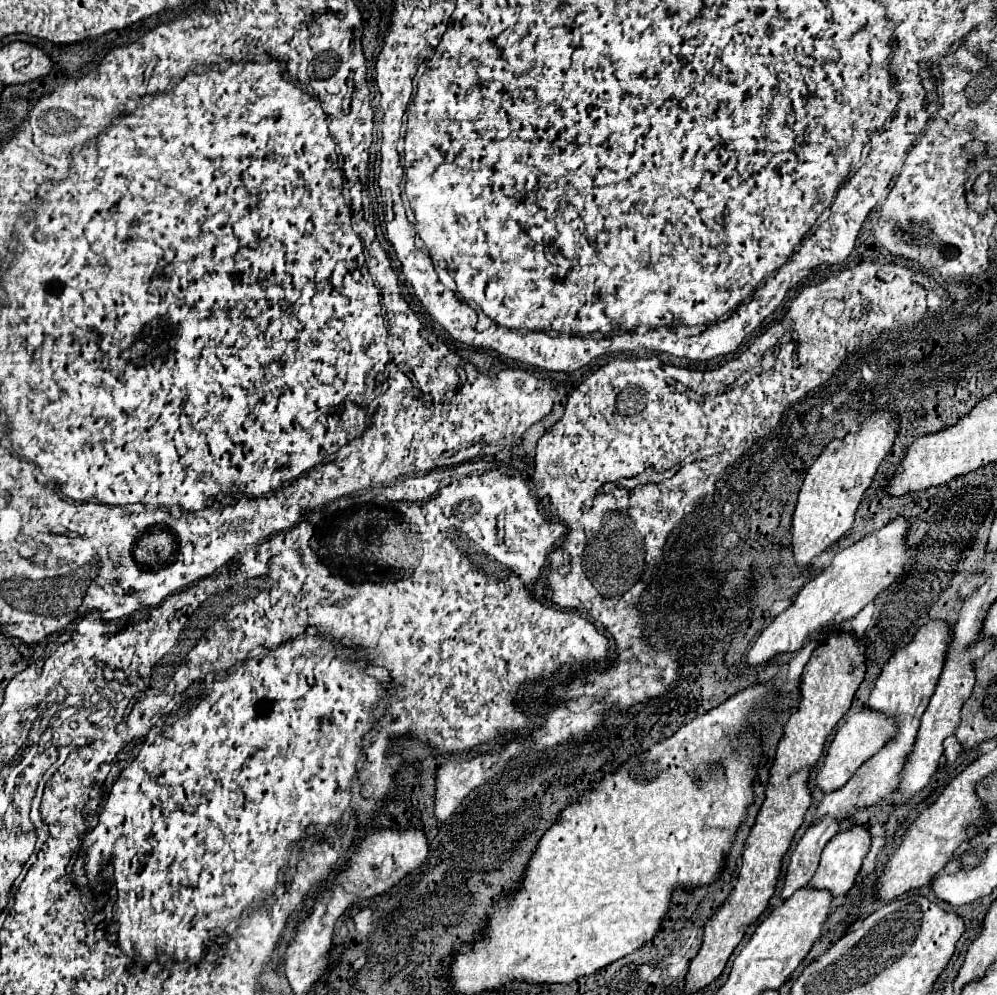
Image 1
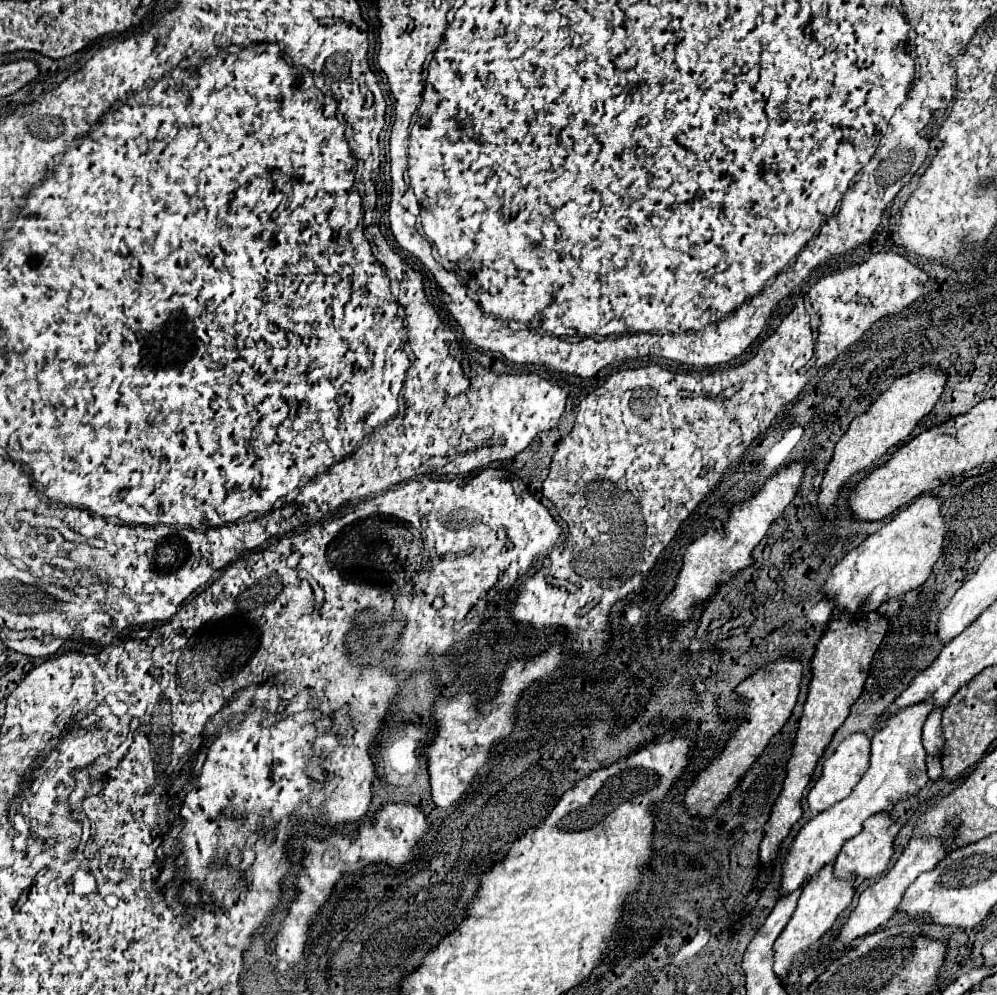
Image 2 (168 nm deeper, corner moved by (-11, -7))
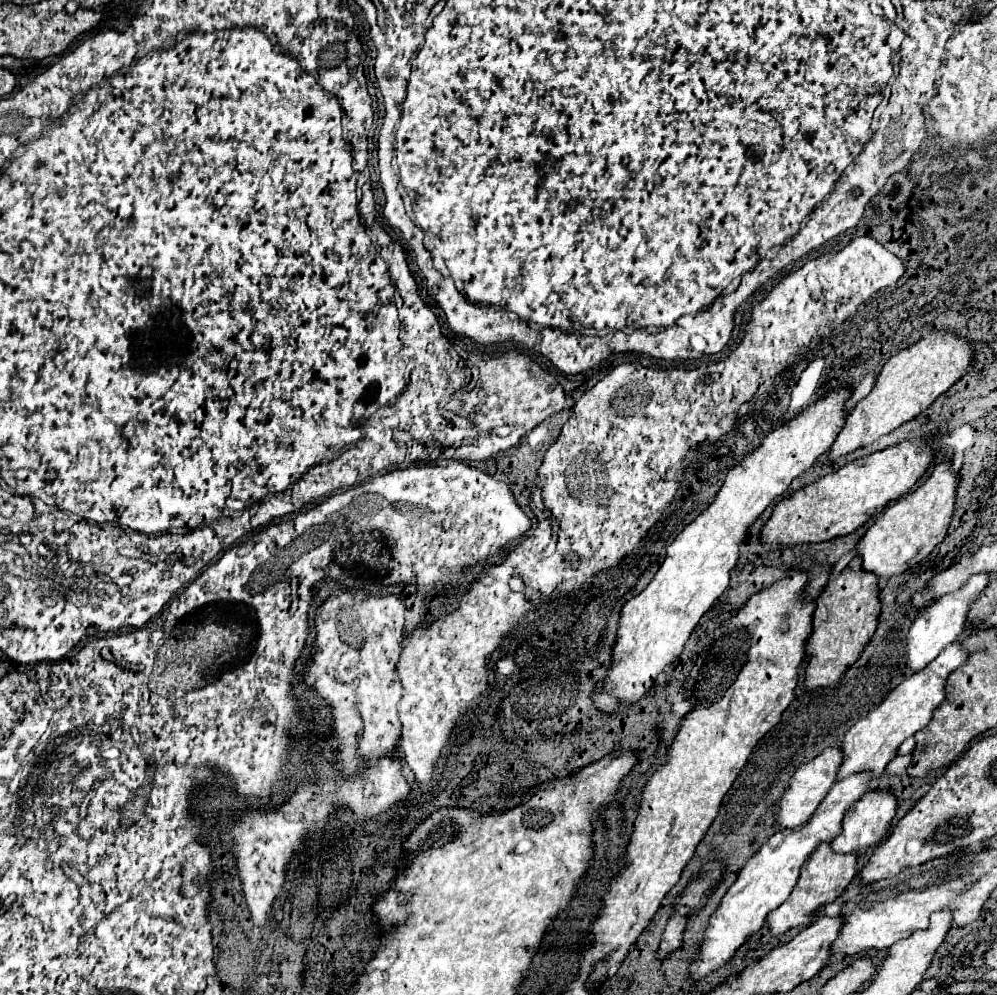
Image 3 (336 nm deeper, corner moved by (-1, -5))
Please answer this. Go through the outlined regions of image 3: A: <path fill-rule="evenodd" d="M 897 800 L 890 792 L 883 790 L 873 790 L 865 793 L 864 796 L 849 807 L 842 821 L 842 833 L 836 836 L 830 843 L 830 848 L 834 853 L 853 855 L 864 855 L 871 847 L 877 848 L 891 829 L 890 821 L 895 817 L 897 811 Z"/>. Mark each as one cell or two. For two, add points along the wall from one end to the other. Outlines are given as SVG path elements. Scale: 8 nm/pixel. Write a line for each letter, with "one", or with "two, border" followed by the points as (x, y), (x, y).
A: one

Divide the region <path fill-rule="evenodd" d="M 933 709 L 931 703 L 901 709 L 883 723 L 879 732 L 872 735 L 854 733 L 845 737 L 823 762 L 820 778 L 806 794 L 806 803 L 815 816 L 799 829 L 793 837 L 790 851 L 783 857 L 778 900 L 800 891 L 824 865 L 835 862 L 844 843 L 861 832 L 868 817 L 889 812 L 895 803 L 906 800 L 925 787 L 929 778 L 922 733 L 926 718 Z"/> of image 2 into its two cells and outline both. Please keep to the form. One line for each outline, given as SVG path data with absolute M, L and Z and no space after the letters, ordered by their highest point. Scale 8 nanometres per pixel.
M931 703L901 709L883 723L879 732L870 735L869 767L853 786L852 793L835 803L831 809L815 814L793 837L790 851L782 860L778 900L800 891L808 880L818 875L824 865L835 862L844 843L861 832L862 824L868 817L875 813L889 812L895 803L906 800L925 787L929 778L926 774L927 753L922 733L926 718L933 709Z
M854 733L845 737L838 748L823 763L820 778L811 786L806 794L806 803L810 810L817 814L831 809L835 803L842 801L852 793L853 786L861 779L861 774L869 767L869 752L871 750L871 738L868 733Z

